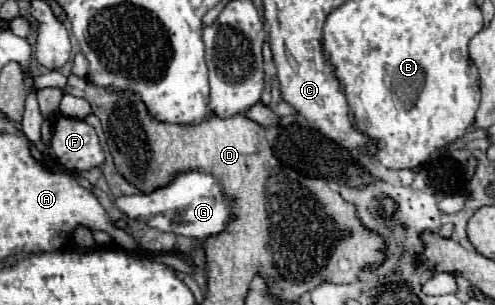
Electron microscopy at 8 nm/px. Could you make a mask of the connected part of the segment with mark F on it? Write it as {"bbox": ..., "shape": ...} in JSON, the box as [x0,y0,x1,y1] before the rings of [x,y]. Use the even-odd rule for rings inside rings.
{"bbox":[51,114,105,172],"shape":[[[55,114],[51,118],[51,152],[61,166],[73,172],[87,172],[105,162],[105,152],[91,124],[71,116]]]}

